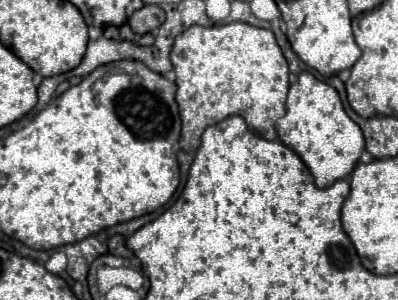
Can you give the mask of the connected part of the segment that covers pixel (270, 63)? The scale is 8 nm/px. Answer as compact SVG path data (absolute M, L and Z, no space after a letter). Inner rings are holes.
M240 21L212 27L192 25L174 39L170 61L178 85L182 151L194 153L204 129L232 115L240 115L264 139L278 137L276 121L286 113L290 71L272 31Z

